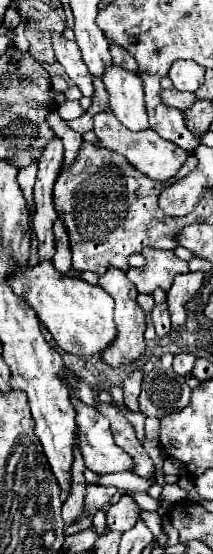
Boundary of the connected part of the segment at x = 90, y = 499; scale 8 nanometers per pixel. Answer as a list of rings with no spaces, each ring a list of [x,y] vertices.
[[[85,484],[85,506],[81,516],[77,518],[83,520],[85,516],[93,516],[105,502],[111,500],[111,496],[117,492],[117,488],[103,488],[103,486],[95,486],[95,484]]]

